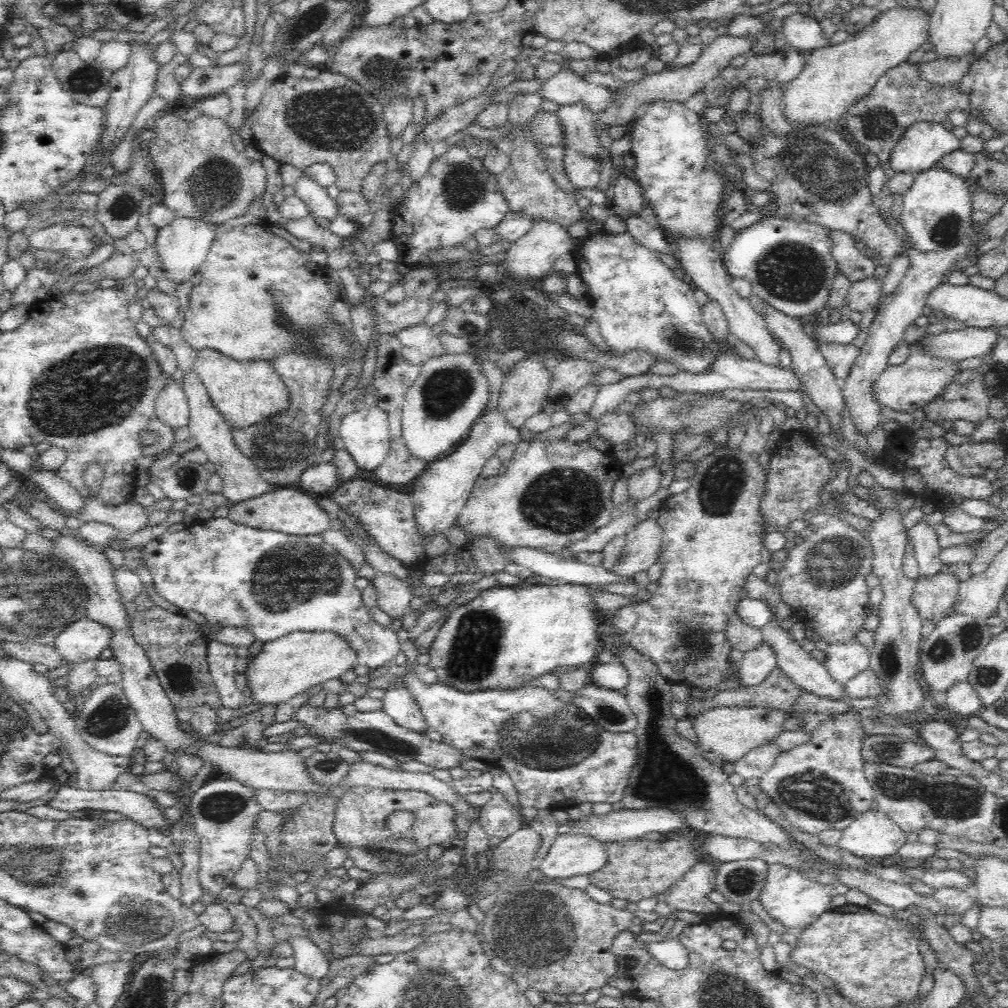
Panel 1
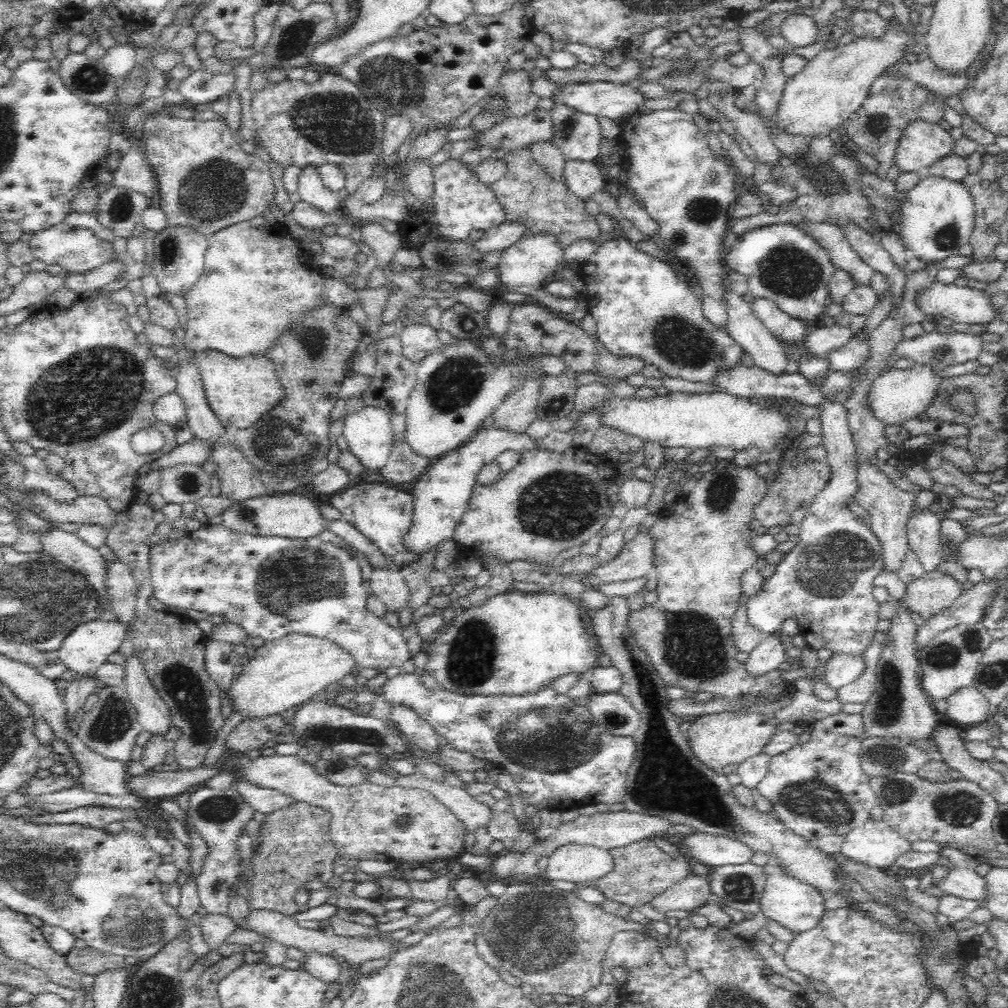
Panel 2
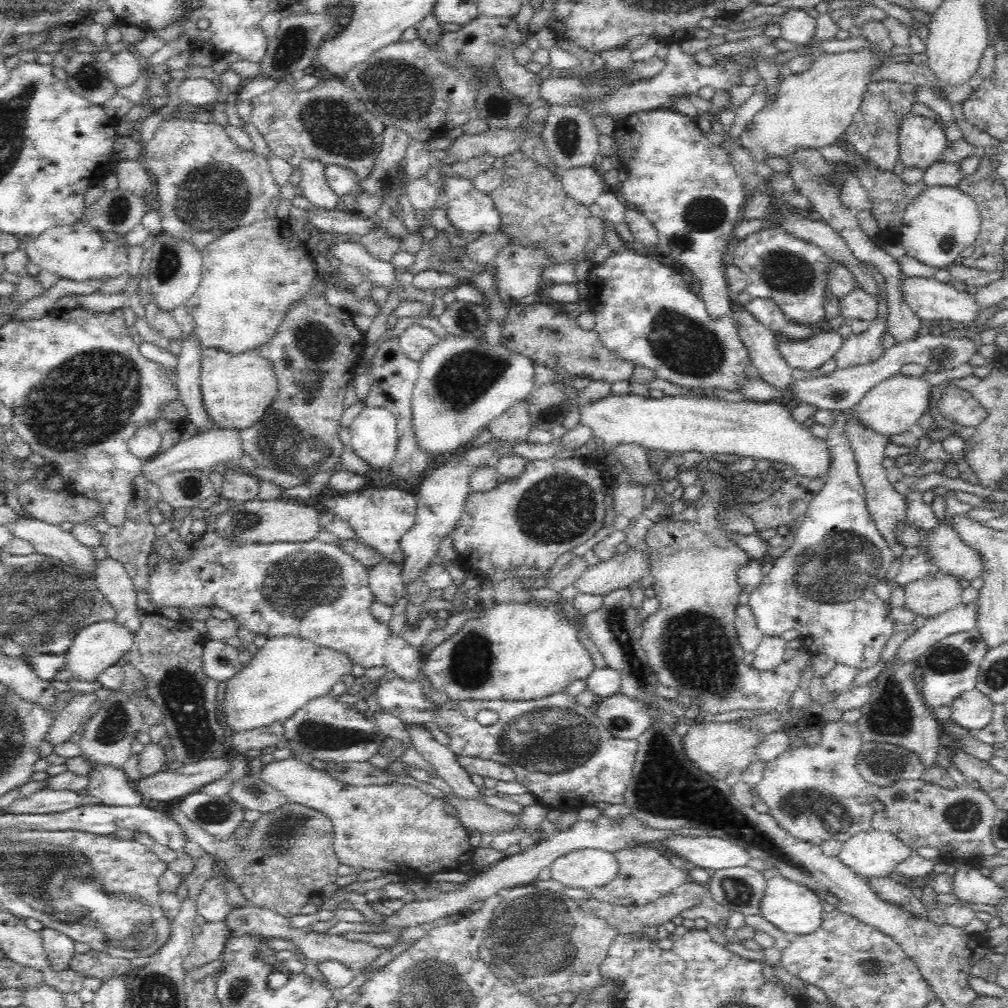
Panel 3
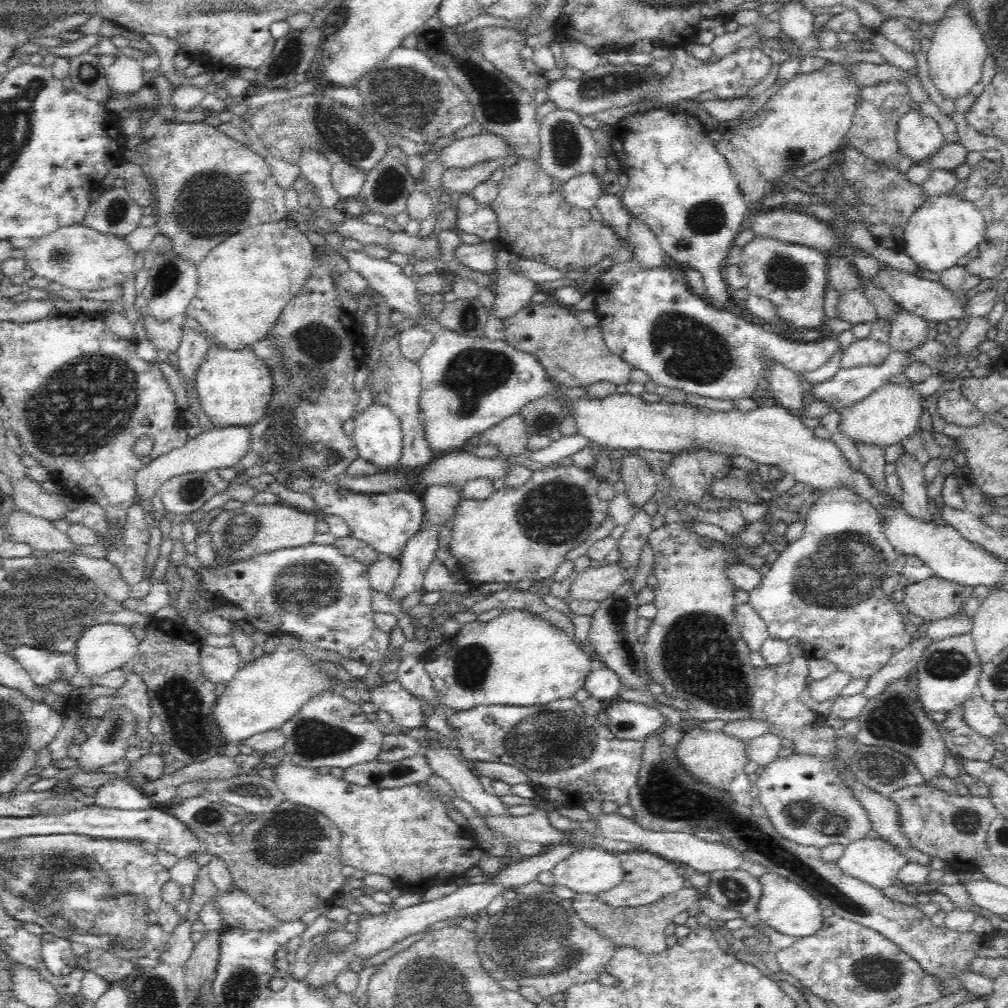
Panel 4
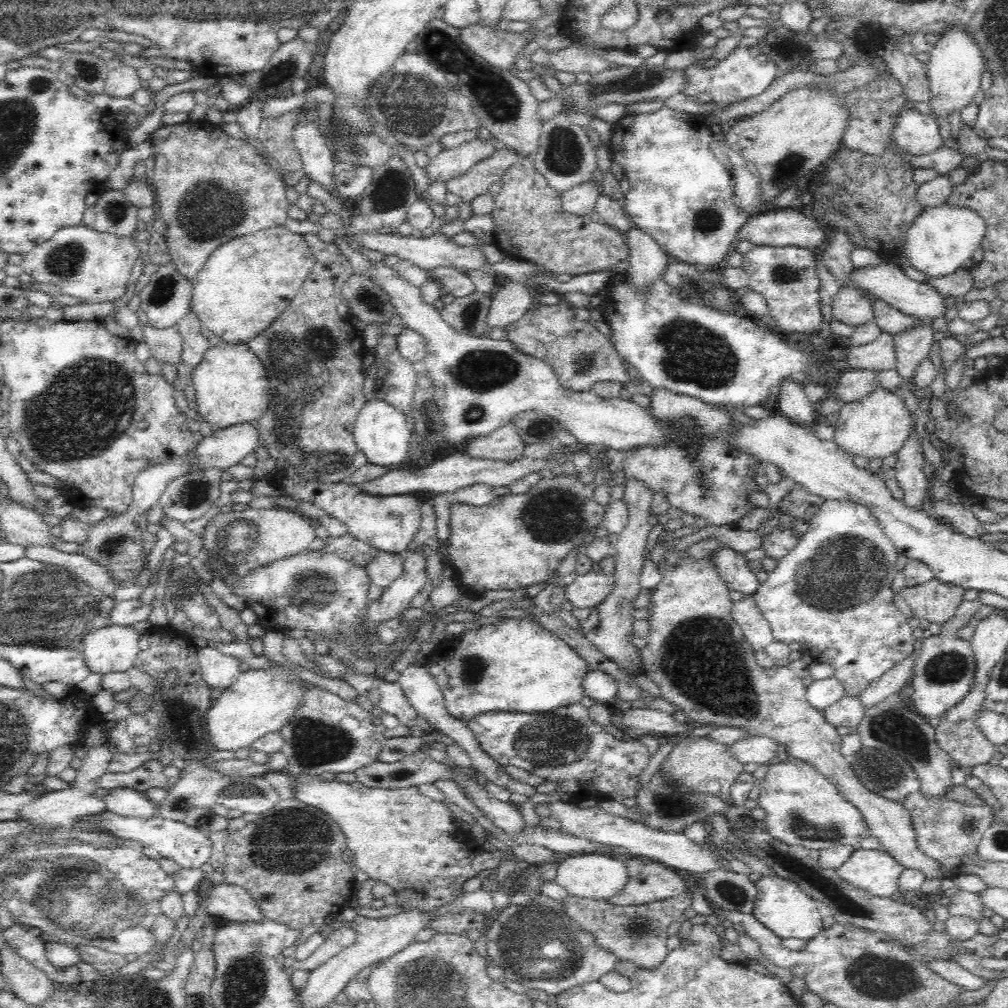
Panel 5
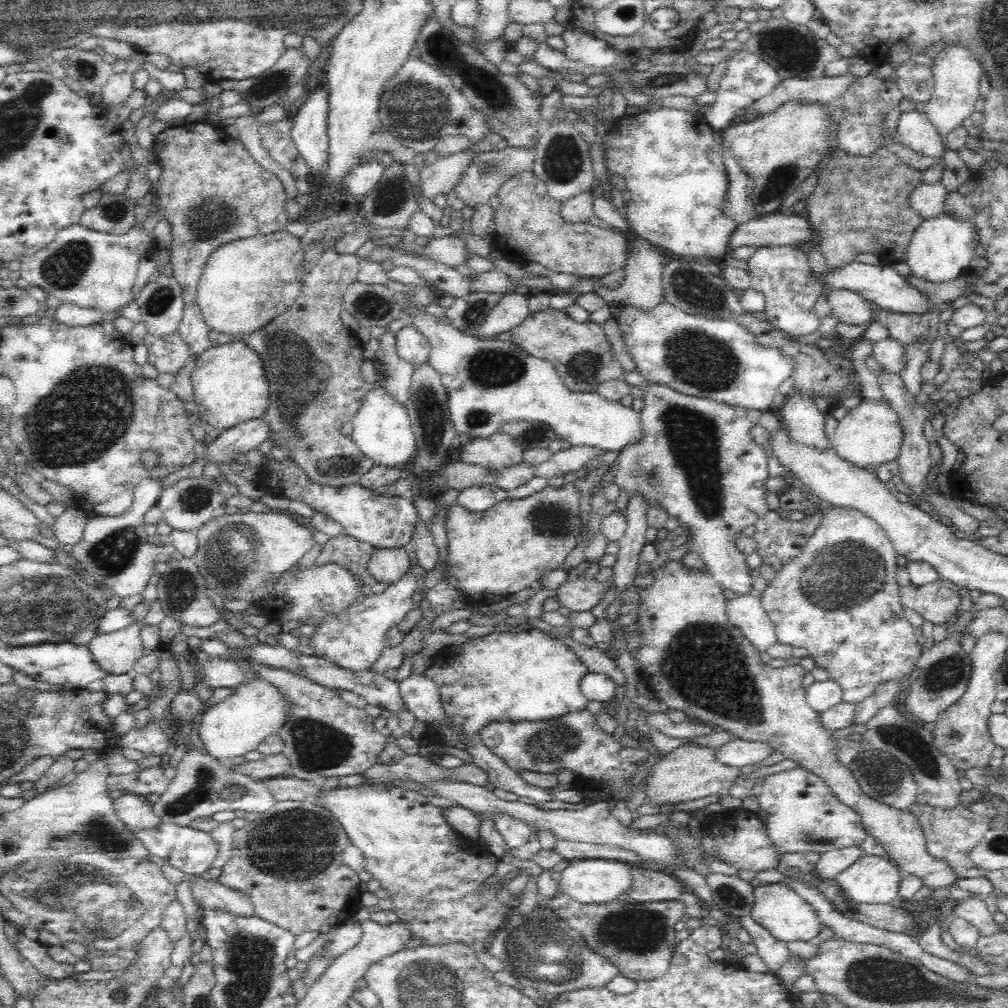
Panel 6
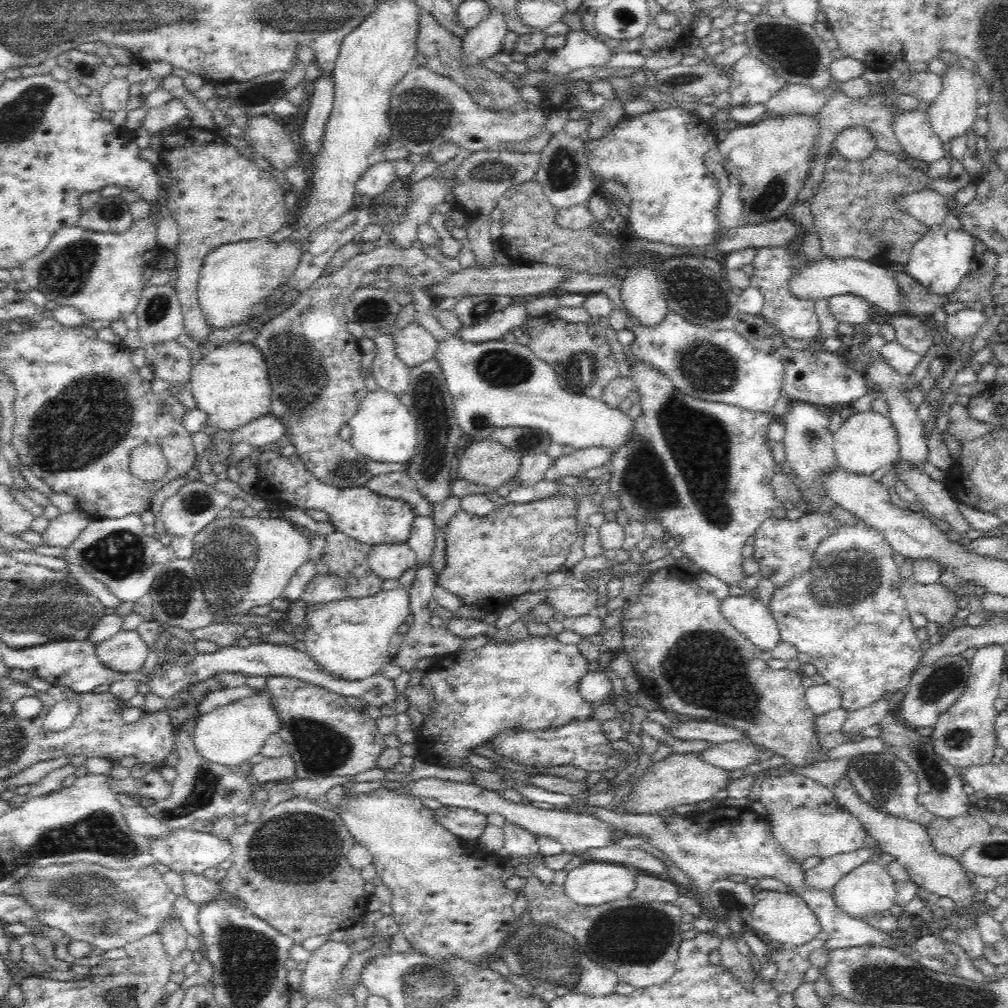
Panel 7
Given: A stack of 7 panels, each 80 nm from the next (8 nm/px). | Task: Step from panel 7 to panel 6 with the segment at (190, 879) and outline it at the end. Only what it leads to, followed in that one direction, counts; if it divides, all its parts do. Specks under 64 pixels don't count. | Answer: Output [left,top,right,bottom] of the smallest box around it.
[192,876,255,916]

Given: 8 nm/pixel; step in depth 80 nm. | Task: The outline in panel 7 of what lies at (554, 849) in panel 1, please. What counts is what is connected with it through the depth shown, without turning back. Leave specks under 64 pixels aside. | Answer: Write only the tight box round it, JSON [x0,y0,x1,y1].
[564,861,636,907]

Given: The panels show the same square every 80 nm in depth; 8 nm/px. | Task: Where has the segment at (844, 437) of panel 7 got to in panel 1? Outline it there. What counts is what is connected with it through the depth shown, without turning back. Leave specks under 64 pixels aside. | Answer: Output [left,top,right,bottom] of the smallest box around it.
[874,337,960,413]

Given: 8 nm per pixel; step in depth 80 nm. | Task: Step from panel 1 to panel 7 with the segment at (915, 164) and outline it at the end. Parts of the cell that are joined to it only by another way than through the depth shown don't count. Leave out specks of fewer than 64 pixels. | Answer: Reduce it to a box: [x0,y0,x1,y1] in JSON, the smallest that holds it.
[892,109,949,165]

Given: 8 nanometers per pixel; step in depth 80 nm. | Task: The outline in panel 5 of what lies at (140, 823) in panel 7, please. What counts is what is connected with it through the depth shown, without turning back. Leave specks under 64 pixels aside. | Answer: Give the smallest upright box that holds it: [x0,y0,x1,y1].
[103,786,157,820]

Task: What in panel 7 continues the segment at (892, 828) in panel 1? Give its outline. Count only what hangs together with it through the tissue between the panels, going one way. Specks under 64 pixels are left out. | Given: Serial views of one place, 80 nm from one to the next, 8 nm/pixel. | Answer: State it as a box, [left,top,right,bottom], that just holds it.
[832,861,897,922]

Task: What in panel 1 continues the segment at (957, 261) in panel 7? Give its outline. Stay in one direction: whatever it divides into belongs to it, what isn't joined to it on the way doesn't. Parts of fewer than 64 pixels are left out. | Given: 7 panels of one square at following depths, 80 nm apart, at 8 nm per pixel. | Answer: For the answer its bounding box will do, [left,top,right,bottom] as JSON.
[899,165,974,252]

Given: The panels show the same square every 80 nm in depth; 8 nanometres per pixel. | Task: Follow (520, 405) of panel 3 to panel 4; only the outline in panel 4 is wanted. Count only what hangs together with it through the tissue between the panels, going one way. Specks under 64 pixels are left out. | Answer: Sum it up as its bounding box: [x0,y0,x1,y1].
[471,411,528,456]

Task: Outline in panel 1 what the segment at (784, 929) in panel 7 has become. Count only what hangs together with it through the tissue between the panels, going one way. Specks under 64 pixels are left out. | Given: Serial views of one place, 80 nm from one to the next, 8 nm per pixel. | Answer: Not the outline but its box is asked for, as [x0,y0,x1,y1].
[758,863,847,932]

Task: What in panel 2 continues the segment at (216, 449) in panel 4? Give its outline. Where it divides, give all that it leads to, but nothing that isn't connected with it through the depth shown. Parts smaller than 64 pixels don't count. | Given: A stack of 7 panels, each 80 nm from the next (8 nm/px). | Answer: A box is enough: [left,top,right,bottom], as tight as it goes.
[151,439,209,472]

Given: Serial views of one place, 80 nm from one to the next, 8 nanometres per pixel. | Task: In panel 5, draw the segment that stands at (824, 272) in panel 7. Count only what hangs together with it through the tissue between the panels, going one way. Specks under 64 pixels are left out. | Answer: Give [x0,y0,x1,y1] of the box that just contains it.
[853,263,948,321]

